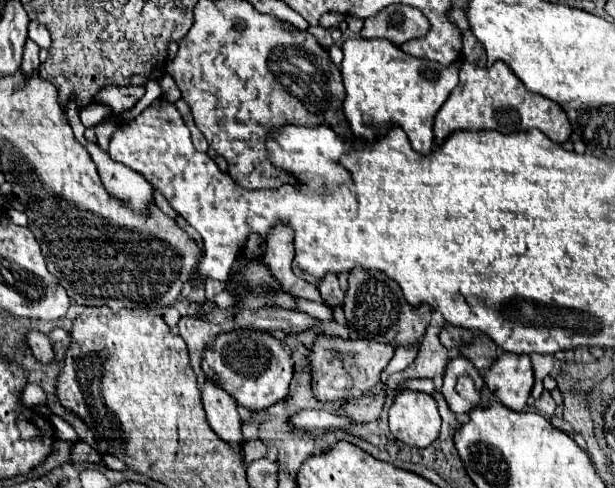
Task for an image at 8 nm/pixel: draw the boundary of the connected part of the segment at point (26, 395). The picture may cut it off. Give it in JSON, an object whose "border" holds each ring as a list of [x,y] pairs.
{"border":[[[28,383],[24,393],[22,393],[22,401],[28,405],[28,407],[36,407],[36,405],[48,405],[46,403],[46,393],[44,389],[38,385],[38,383]]]}

